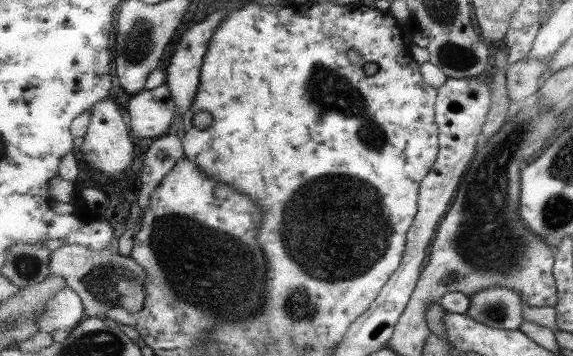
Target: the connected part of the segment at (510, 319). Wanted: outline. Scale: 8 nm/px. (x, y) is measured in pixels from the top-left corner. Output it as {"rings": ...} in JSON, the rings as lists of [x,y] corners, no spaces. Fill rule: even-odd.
{"rings":[[[490,287],[476,293],[468,315],[486,326],[506,331],[518,331],[523,327],[524,295],[510,287]]]}

